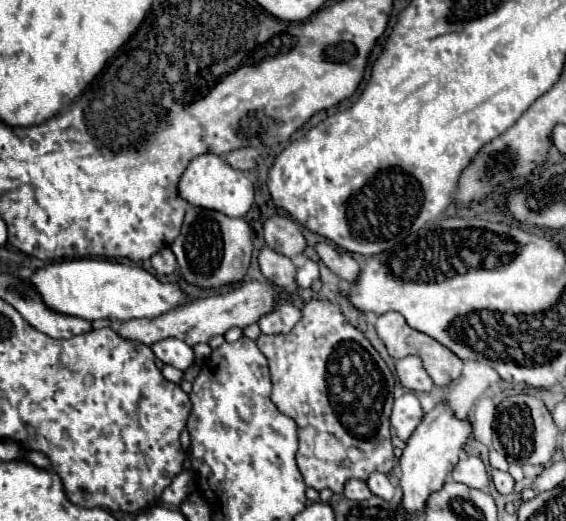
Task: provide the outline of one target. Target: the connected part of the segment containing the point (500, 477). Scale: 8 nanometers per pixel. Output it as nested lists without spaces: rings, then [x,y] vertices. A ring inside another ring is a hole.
[[[492,469],[492,481],[496,491],[502,493],[502,495],[510,495],[514,491],[514,479],[506,471]]]

